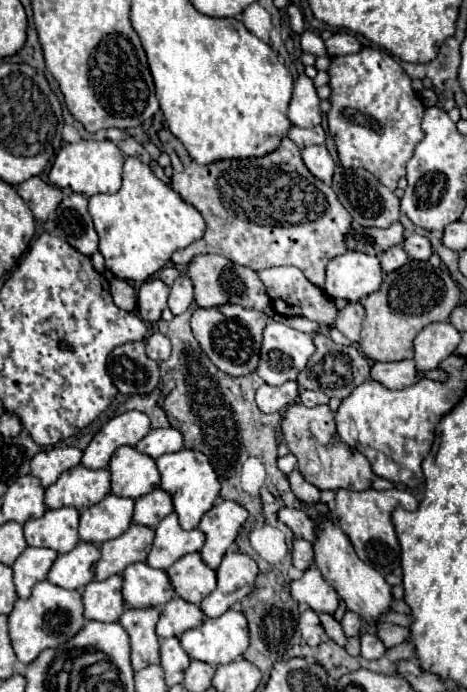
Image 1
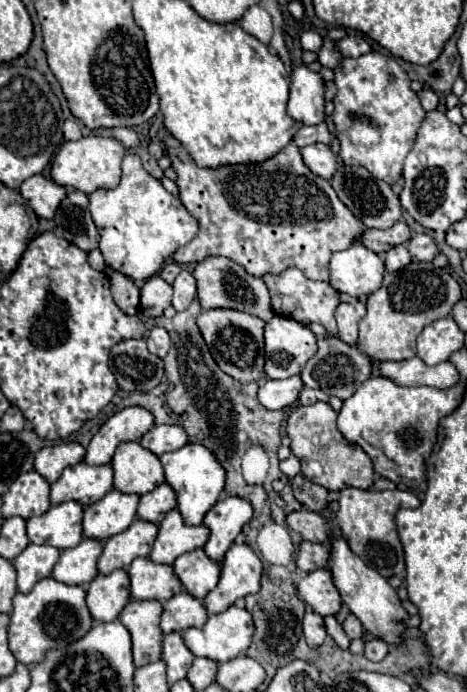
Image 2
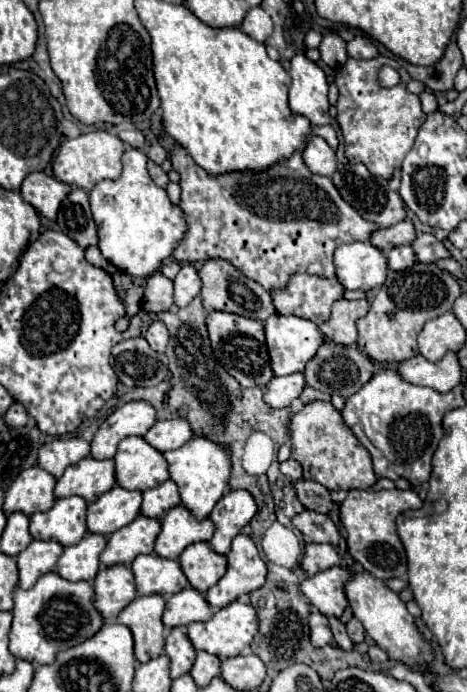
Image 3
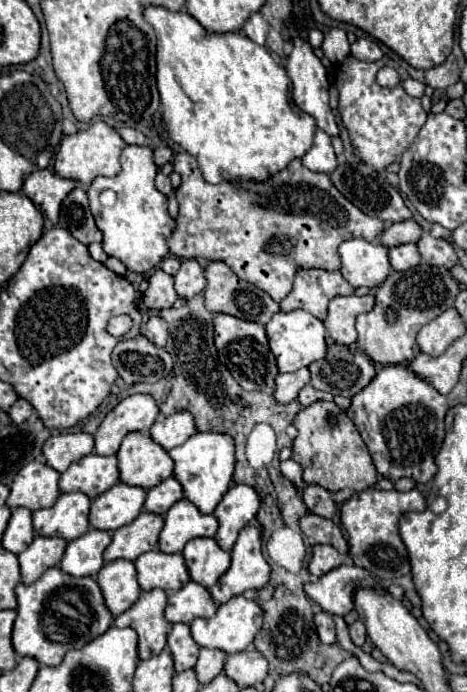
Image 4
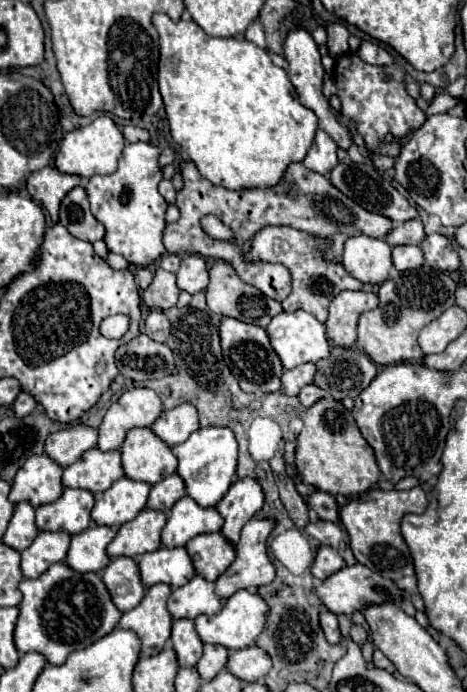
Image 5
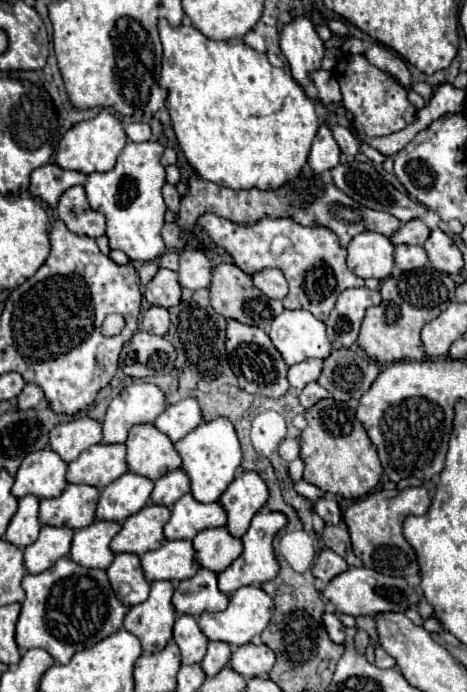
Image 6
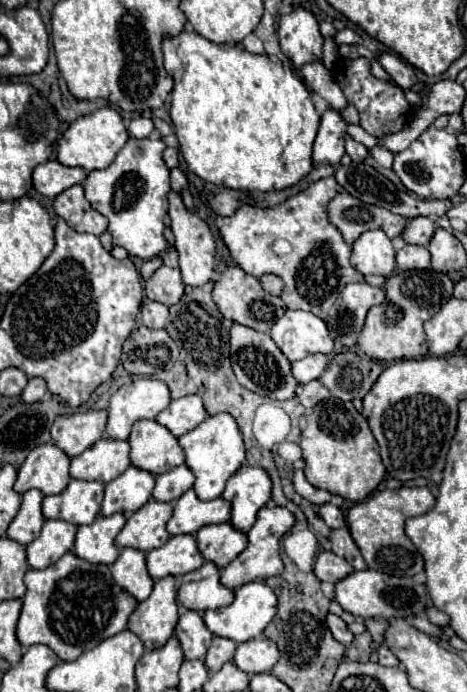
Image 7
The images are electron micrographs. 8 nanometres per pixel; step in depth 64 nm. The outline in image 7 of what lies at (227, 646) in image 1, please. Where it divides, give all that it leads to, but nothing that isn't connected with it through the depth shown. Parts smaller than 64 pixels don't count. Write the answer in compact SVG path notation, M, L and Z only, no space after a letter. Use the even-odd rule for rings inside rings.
M250 582L234 590L234 602L226 608L218 610L206 610L204 612L204 624L214 636L228 638L236 644L248 642L252 638L258 638L264 628L270 624L270 620L276 616L276 596L264 582Z

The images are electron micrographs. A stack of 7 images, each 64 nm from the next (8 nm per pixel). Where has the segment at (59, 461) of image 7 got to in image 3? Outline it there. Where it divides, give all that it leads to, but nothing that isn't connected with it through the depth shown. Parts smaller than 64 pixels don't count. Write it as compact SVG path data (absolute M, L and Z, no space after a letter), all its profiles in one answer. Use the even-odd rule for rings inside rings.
M32 466L10 484L6 490L2 510L6 514L22 512L32 516L34 512L46 512L54 504L54 484L56 480L38 466Z

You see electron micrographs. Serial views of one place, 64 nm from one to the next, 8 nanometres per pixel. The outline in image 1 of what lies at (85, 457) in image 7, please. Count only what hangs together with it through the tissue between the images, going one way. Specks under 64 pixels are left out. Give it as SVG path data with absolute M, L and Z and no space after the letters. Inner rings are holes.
M76 466L64 472L56 484L46 488L44 504L50 510L64 506L84 510L90 508L92 504L98 504L108 492L110 492L108 470L90 470L84 466Z

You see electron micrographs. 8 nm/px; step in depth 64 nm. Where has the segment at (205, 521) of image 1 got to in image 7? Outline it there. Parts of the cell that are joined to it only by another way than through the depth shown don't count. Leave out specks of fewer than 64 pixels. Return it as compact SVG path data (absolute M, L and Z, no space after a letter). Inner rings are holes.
M242 466L226 484L222 494L230 502L230 524L238 532L248 532L256 520L256 512L270 500L272 482L262 468Z

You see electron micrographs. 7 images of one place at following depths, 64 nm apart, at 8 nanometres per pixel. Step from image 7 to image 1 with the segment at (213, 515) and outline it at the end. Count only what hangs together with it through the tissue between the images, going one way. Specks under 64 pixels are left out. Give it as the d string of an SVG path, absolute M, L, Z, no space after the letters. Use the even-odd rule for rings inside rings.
M168 514L154 528L152 550L148 552L146 564L156 570L168 570L178 558L198 552L204 544L204 534L200 530L182 530L178 524L178 516Z

